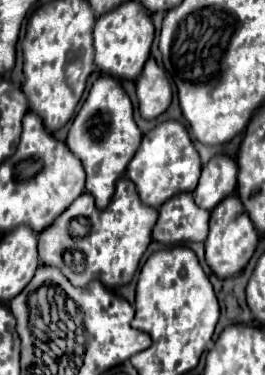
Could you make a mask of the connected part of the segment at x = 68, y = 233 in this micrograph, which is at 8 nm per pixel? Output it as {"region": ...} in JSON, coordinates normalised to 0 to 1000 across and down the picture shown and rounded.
{"region":[[[464,469],[442,480],[434,517],[396,560],[366,560],[343,544],[336,512],[321,512],[185,608],[170,608],[147,624],[147,693],[170,709],[223,715],[275,763],[321,763],[343,747],[381,747],[381,757],[396,757],[404,768],[464,763],[464,757],[494,752],[494,741],[525,709],[525,693],[570,645],[570,613],[577,613],[585,592],[592,592],[592,560],[532,544],[509,491],[479,469]]]}

